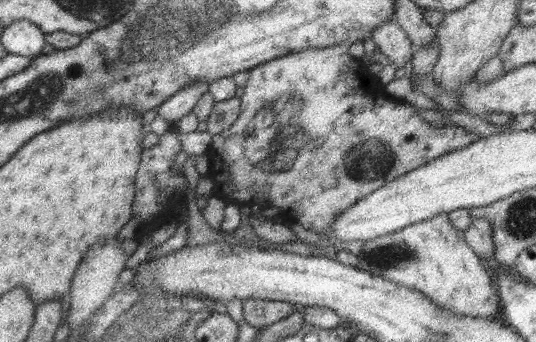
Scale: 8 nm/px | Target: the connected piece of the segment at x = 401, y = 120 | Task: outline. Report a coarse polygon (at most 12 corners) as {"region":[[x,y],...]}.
{"region":[[349,45],[248,69],[211,135],[229,202],[324,232],[478,140],[391,98]]}

